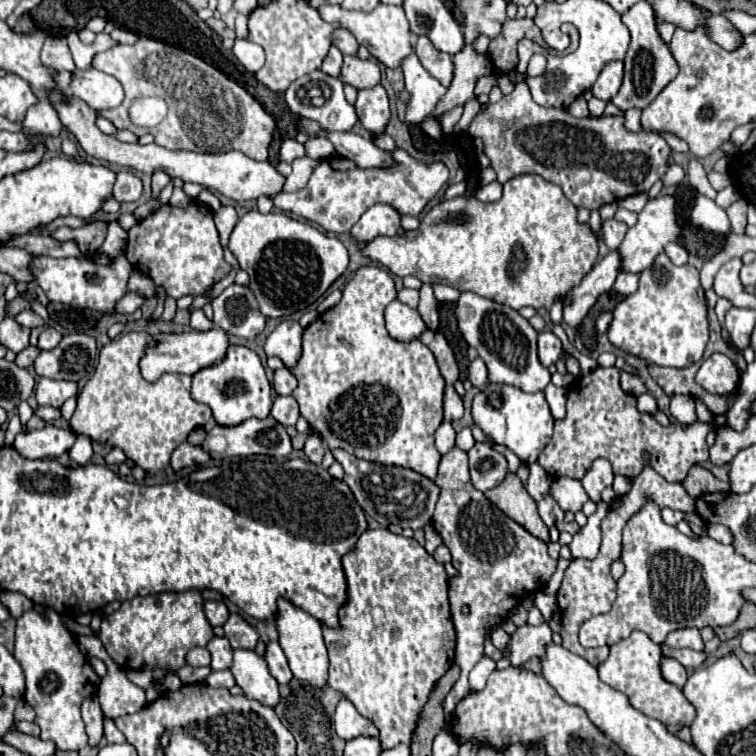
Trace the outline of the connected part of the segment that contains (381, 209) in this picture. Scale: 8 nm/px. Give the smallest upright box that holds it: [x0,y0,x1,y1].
[350,206,400,246]

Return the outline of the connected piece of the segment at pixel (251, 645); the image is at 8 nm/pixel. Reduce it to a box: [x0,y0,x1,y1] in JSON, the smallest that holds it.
[224,614,260,650]

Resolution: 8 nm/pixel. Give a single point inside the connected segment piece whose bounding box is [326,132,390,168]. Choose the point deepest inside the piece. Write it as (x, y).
(347, 144)

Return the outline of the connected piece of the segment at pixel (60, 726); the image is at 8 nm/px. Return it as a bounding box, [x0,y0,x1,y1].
[14,608,102,750]

